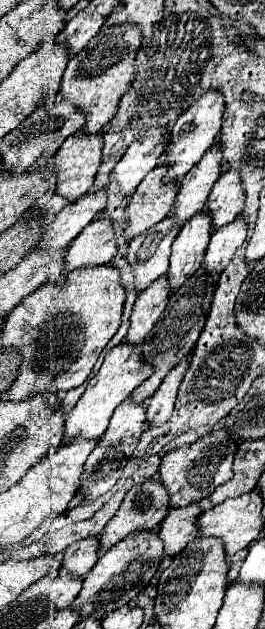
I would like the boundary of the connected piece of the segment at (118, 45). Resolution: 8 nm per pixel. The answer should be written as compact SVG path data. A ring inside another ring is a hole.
M105 23L101 31L69 59L69 65L61 83L61 97L69 97L79 103L85 113L85 131L99 133L117 113L121 97L129 91L135 81L135 57L141 49L141 29L133 23Z

